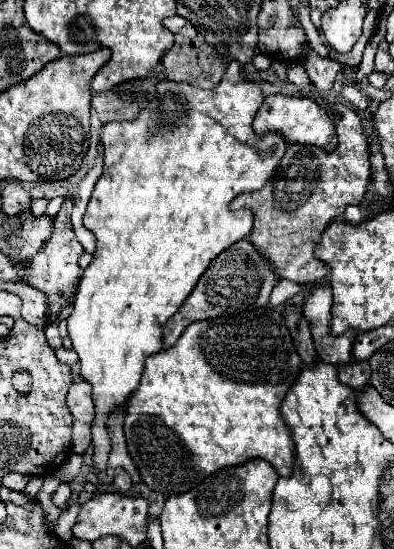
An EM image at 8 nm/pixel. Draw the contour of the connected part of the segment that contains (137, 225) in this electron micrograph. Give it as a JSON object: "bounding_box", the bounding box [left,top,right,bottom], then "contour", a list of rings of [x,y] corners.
{"bounding_box":[68,60,288,470],"contour":[[[230,60],[228,68],[220,80],[220,84],[214,90],[200,90],[194,88],[190,84],[182,84],[182,94],[168,94],[168,88],[160,86],[158,88],[158,96],[156,98],[156,110],[160,112],[162,118],[154,118],[154,102],[148,104],[148,108],[144,108],[144,112],[130,122],[110,122],[102,126],[102,134],[100,134],[100,142],[104,146],[104,172],[98,178],[98,184],[94,186],[94,192],[90,196],[86,214],[84,214],[84,226],[88,230],[92,230],[96,234],[96,252],[94,252],[94,260],[92,264],[84,270],[80,282],[78,282],[78,296],[76,296],[76,304],[74,310],[68,318],[68,336],[72,338],[72,346],[78,352],[80,358],[80,374],[84,380],[88,380],[92,384],[92,396],[94,396],[94,404],[96,404],[96,418],[92,422],[92,444],[94,444],[94,464],[96,470],[104,470],[108,464],[108,452],[110,452],[110,438],[106,434],[106,416],[108,412],[118,406],[124,404],[126,398],[130,396],[130,392],[134,392],[134,388],[138,388],[142,370],[144,370],[144,360],[150,354],[156,354],[162,350],[162,326],[166,324],[166,320],[178,310],[178,306],[186,300],[186,296],[192,292],[192,288],[196,286],[198,278],[204,274],[204,270],[208,268],[210,260],[216,258],[222,250],[226,250],[230,244],[246,238],[252,230],[254,224],[254,214],[246,208],[240,210],[230,210],[230,202],[234,200],[234,196],[246,192],[246,190],[258,190],[266,184],[266,180],[274,174],[280,158],[284,156],[288,144],[286,140],[282,140],[282,136],[278,134],[262,134],[258,136],[256,132],[252,132],[252,120],[256,116],[256,108],[262,104],[264,94],[258,82],[250,82],[242,64],[238,60]]]}

